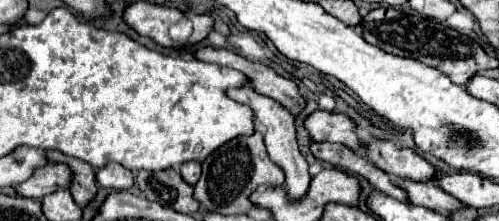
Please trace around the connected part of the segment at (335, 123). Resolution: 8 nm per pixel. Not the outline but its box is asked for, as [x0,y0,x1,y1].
[305,111,359,151]

